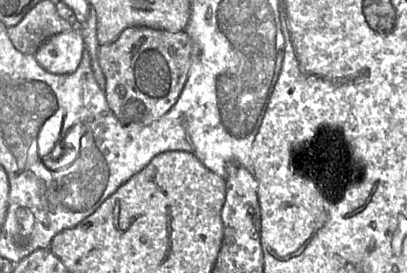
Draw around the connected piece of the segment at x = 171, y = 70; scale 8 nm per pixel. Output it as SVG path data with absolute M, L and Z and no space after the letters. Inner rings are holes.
M129 27L113 42L99 45L98 62L105 78L106 101L124 126L148 126L160 119L178 101L188 78L192 41L185 31L168 32L148 27Z

